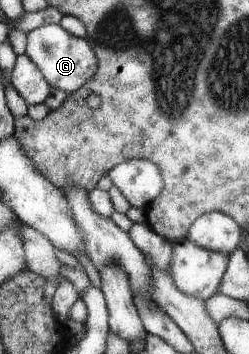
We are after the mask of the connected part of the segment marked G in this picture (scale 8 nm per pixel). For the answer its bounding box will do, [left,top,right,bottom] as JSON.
[24,24,97,95]

